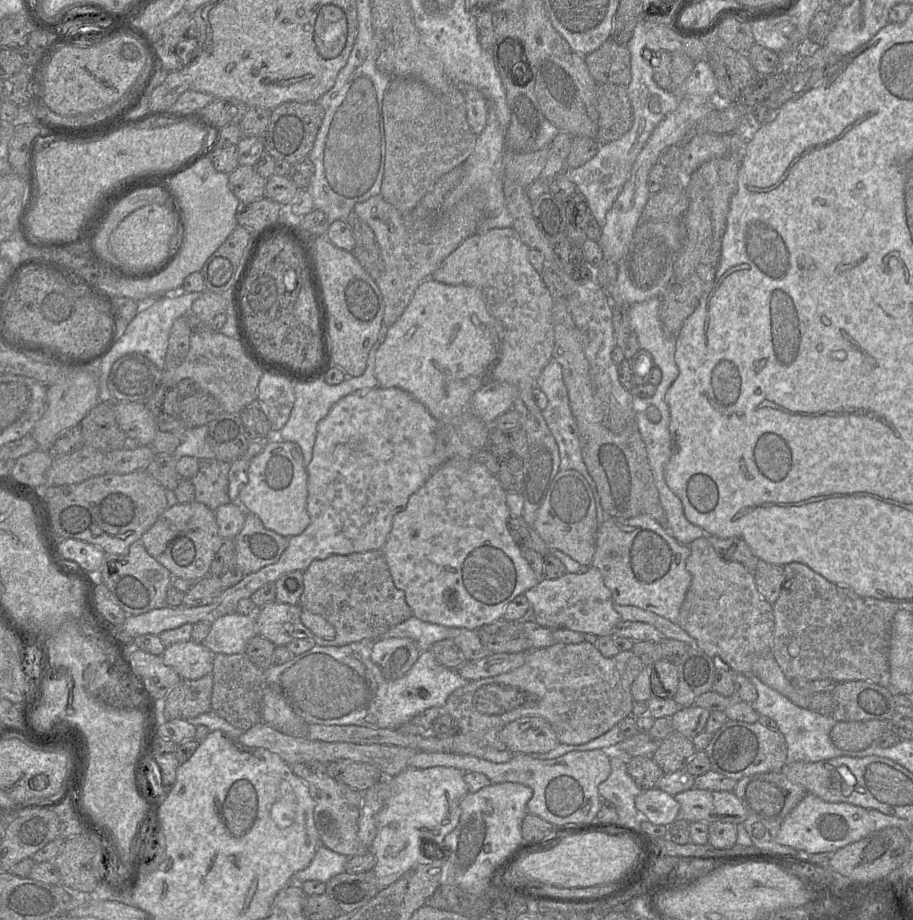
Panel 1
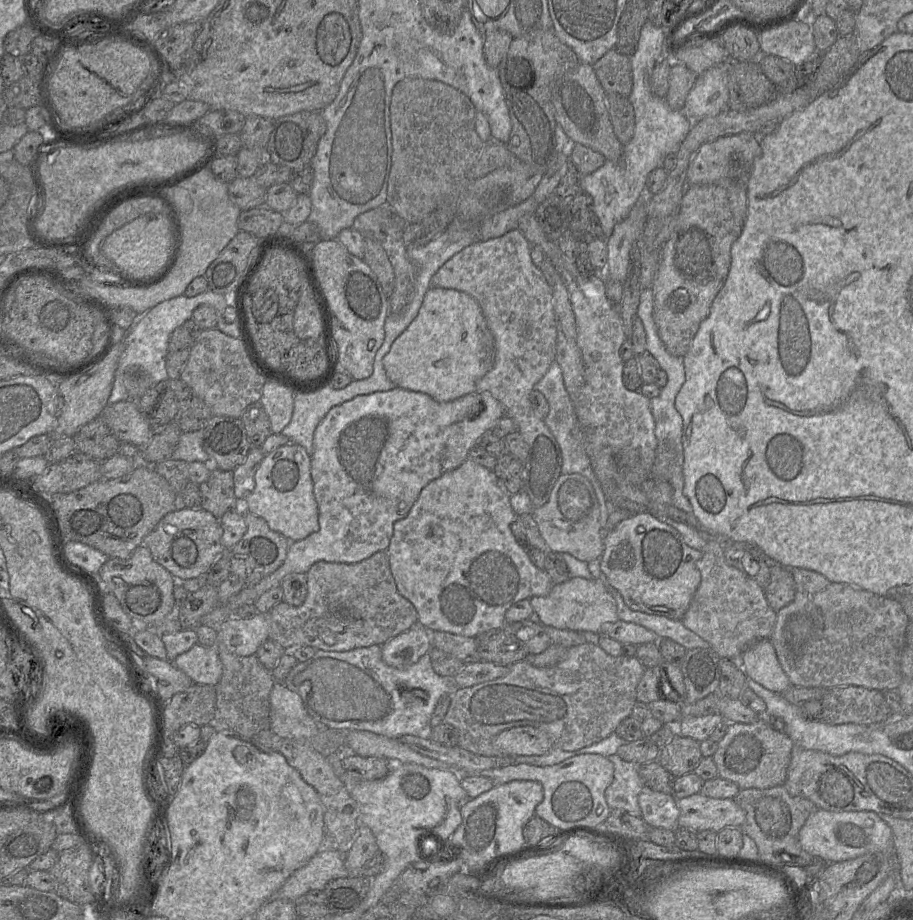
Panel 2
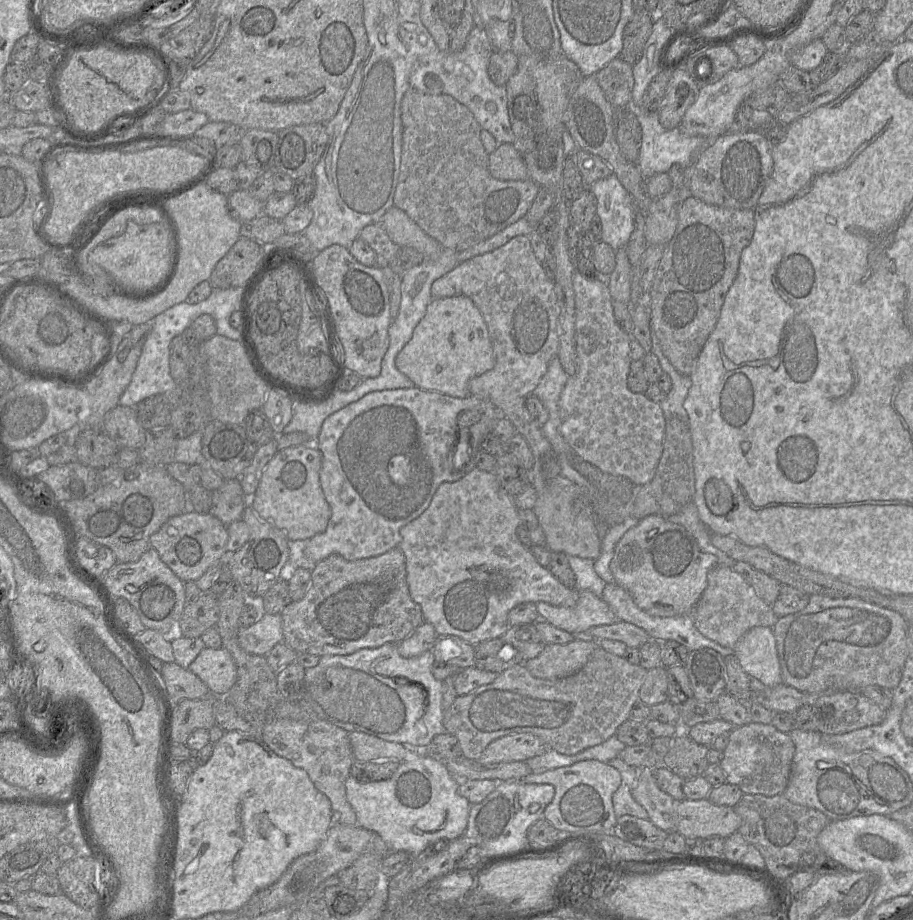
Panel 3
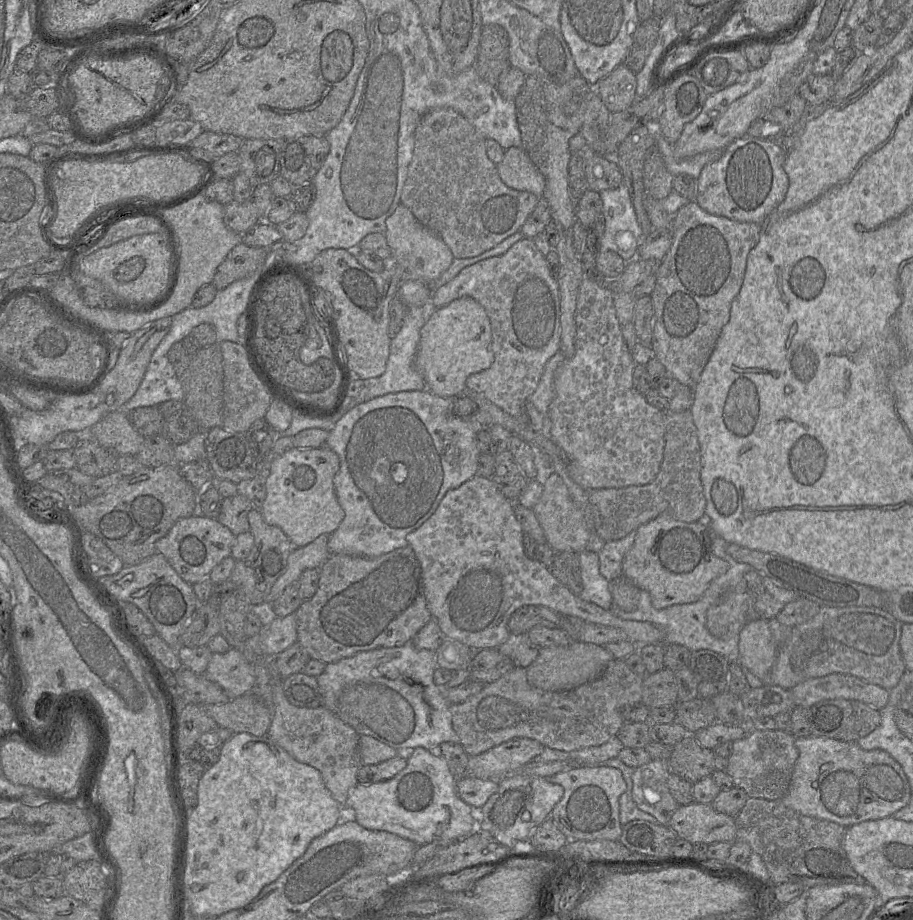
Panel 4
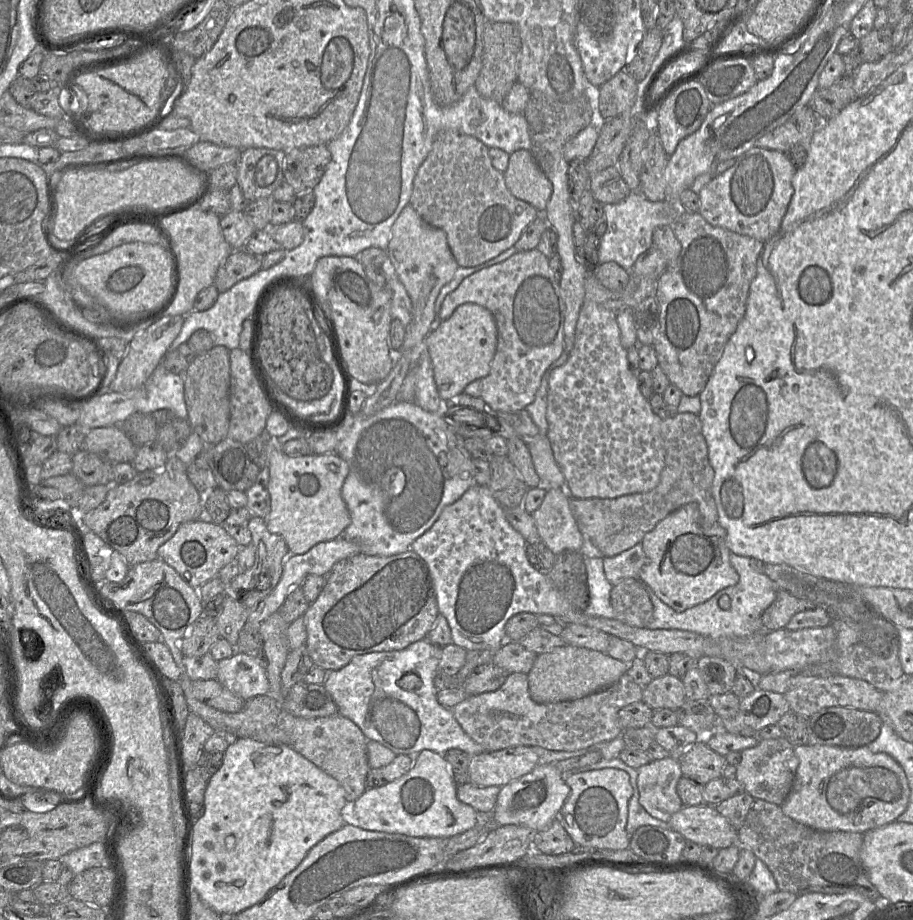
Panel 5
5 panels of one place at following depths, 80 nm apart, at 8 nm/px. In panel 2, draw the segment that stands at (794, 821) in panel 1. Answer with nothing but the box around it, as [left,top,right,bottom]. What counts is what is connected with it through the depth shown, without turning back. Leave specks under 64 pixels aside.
[799,809,894,863]

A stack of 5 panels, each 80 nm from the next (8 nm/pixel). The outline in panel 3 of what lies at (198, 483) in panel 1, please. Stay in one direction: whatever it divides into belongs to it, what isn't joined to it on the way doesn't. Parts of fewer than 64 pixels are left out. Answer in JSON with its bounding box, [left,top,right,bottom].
[210,479,246,525]

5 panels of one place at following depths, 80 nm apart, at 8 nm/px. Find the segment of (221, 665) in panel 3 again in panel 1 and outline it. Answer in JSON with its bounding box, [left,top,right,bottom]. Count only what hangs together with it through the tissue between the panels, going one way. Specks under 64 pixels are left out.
[161,639,215,680]

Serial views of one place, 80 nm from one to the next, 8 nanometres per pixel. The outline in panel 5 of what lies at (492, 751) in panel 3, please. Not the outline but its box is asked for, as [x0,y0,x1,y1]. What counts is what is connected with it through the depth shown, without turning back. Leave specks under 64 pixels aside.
[469,746,539,787]

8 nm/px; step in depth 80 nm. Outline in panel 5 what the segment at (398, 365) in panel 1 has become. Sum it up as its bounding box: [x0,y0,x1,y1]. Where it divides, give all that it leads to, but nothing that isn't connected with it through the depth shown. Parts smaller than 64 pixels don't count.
[426,303,497,400]

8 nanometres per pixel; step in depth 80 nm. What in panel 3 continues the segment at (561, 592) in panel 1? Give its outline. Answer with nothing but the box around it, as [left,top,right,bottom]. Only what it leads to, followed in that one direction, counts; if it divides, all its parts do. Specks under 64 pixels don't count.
[535,591,617,634]

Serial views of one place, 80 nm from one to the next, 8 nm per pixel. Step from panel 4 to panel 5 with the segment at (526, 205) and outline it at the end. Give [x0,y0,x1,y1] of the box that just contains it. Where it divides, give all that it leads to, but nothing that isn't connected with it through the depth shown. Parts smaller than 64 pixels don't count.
[409,129,540,267]

